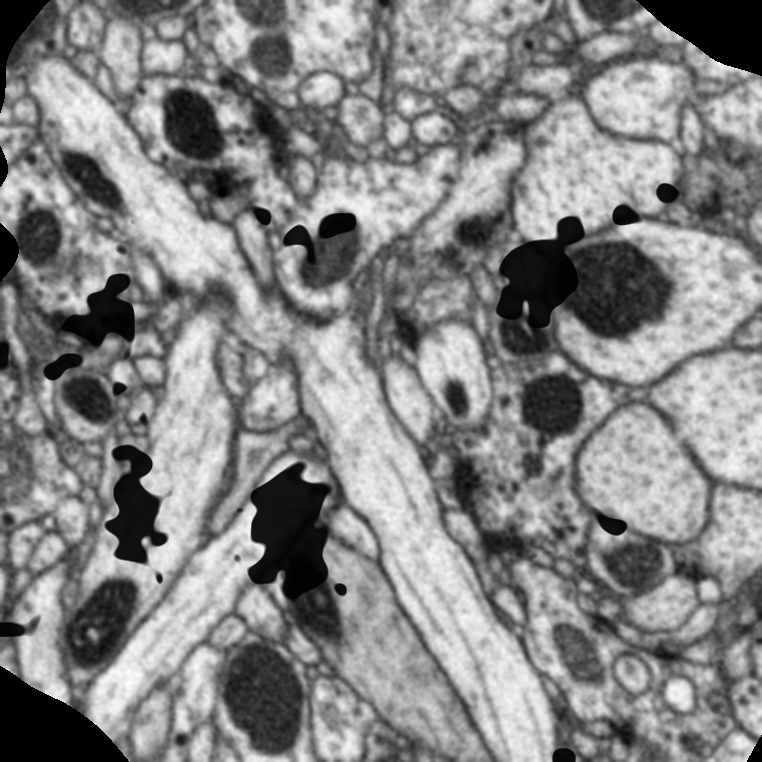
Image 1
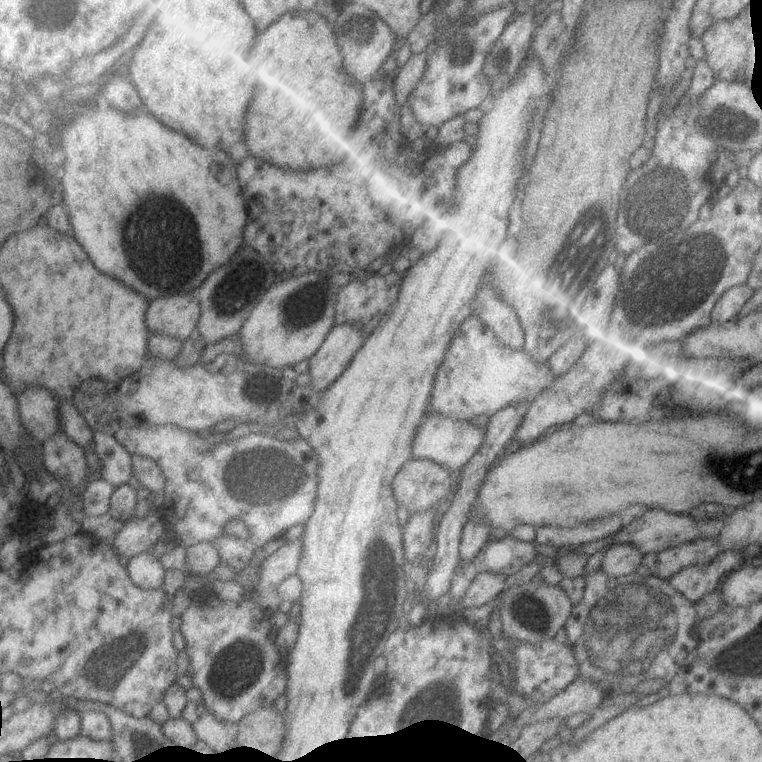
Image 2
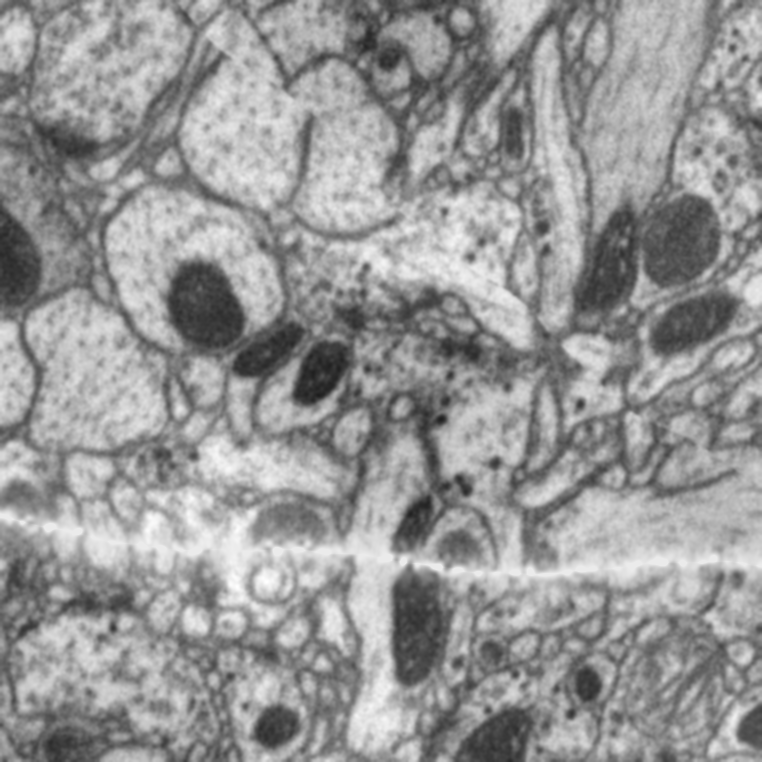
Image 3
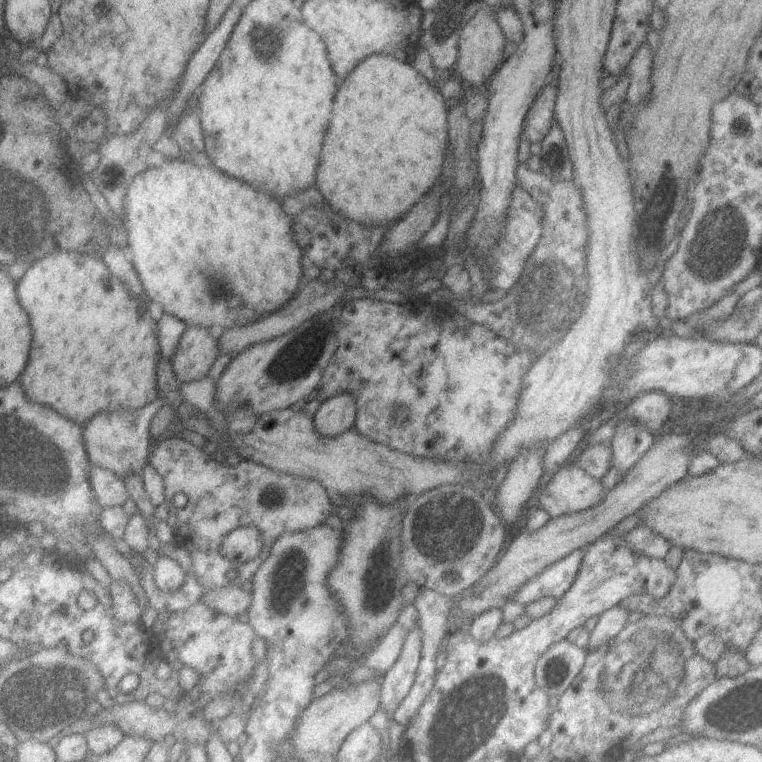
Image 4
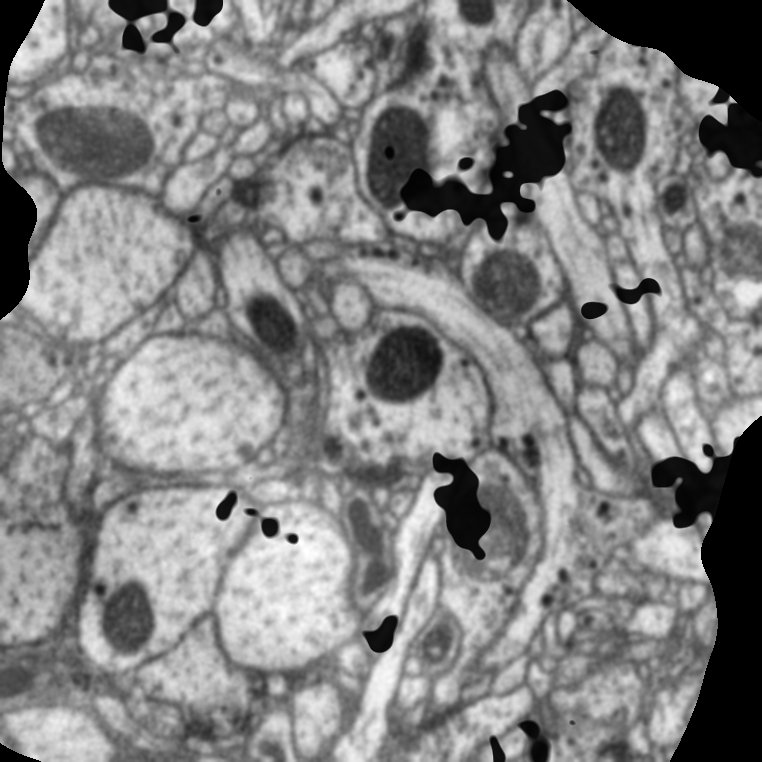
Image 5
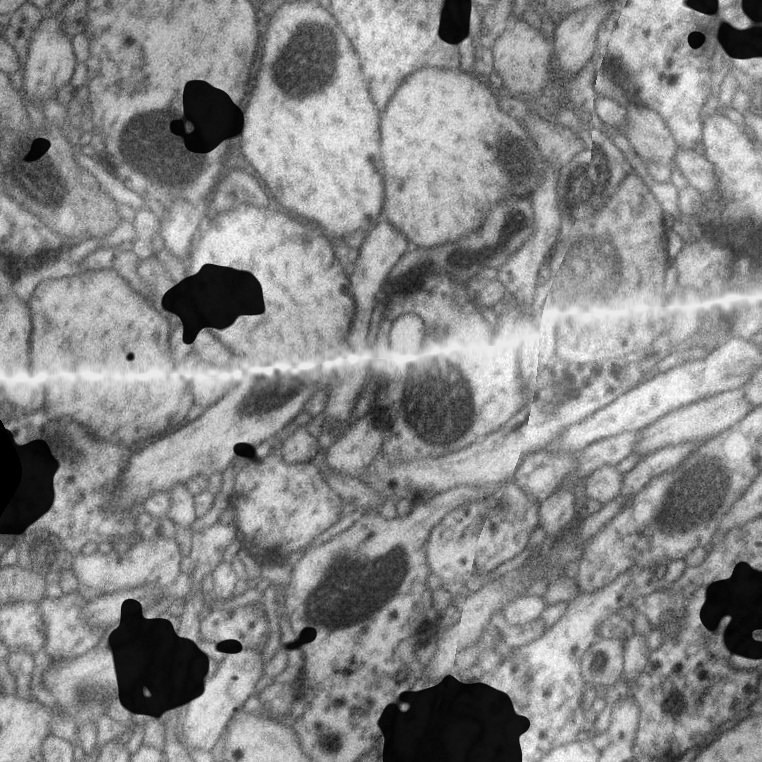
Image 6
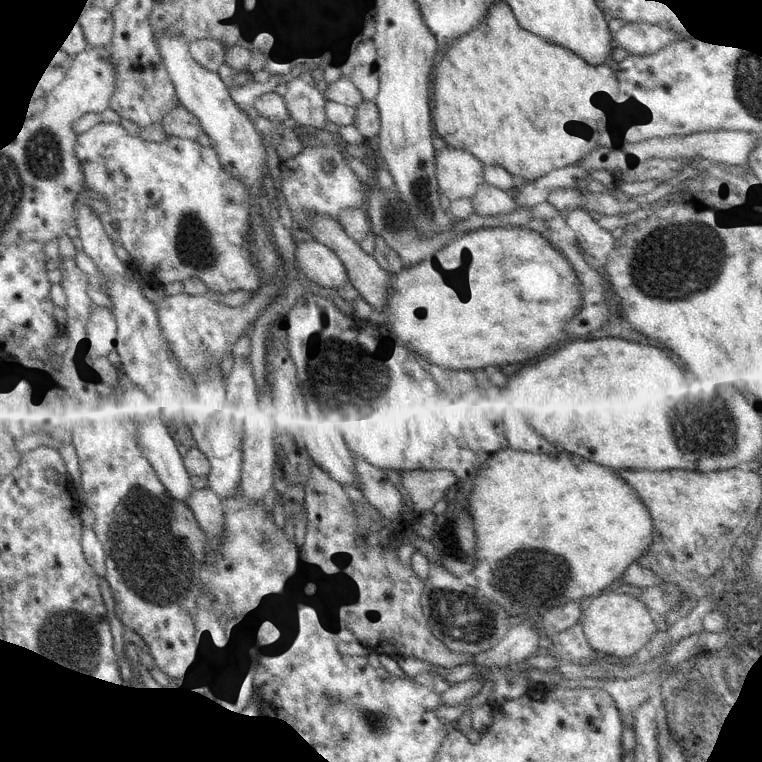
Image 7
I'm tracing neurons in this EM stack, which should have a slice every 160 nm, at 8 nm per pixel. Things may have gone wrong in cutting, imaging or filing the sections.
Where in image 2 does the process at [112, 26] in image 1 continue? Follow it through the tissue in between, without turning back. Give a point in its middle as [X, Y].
[261, 735]

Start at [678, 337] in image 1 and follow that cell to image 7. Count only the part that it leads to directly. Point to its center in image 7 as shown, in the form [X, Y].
[497, 297]

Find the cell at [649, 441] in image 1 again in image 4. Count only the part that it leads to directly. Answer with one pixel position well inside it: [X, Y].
[389, 140]

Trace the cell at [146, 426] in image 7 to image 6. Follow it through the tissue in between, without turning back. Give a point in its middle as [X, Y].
[666, 460]

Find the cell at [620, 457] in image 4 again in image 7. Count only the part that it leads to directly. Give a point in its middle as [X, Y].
[9, 316]

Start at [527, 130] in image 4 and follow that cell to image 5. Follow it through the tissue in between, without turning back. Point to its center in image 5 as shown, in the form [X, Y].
[411, 689]

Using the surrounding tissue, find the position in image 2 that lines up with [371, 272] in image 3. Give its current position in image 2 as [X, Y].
[338, 219]

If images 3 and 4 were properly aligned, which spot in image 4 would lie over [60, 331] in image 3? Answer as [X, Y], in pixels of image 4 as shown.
[64, 281]

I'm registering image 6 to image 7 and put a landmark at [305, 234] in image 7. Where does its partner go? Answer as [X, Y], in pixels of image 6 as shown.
[325, 500]

